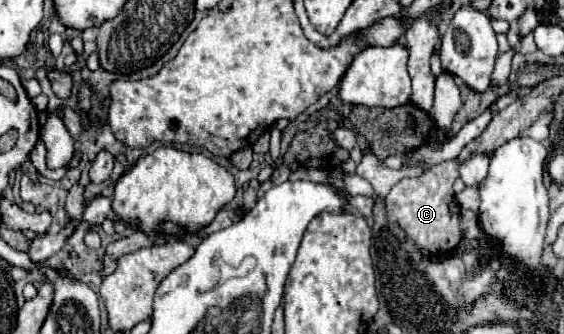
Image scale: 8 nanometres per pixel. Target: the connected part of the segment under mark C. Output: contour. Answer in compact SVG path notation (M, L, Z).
M449 160L431 166L417 178L403 178L391 188L391 192L385 198L389 220L397 222L407 232L407 236L417 246L421 246L423 252L437 254L437 252L455 250L455 246L461 242L459 206L453 198L455 196L453 182L459 178L457 166L459 166L457 160Z

